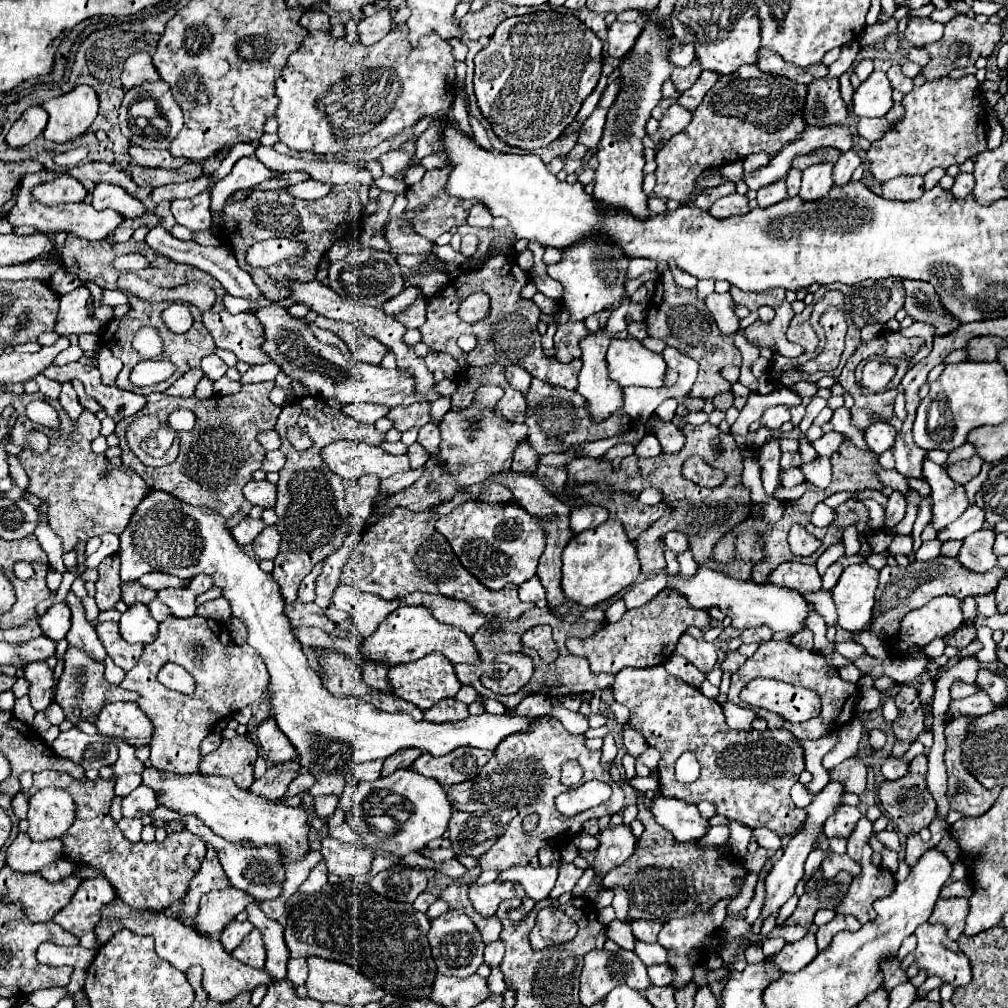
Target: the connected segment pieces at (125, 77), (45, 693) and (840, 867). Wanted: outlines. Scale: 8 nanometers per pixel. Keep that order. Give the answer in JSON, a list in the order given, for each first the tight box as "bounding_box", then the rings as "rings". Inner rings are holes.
[{"bounding_box":[121,53,159,89],"rings":[[[135,53],[125,61],[123,73],[121,73],[121,83],[123,89],[133,89],[141,83],[149,83],[149,81],[157,81],[159,75],[151,63],[151,55],[149,53]]]},{"bounding_box":[23,663,55,711],"rings":[[[29,663],[25,667],[23,677],[29,683],[27,695],[31,699],[33,709],[43,711],[45,707],[49,707],[51,705],[51,691],[53,691],[53,685],[55,685],[53,671],[45,663]],[[35,665],[41,665],[41,667],[35,667]]]},{"bounding_box":[821,853,861,879],"rings":[[[837,853],[829,855],[823,861],[821,869],[825,873],[825,879],[833,879],[839,871],[847,871],[851,875],[859,875],[859,871],[861,871],[861,867],[857,863],[853,863],[853,859],[849,855],[837,855]]]}]

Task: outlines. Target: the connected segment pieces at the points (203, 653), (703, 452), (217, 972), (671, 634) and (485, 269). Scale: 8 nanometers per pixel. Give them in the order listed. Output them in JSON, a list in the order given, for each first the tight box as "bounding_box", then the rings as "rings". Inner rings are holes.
[{"bounding_box":[119,615,267,775],"rings":[[[195,615],[189,619],[169,617],[159,623],[157,639],[145,645],[139,663],[125,673],[119,687],[133,689],[141,695],[137,703],[155,725],[149,757],[151,765],[157,767],[161,773],[191,775],[201,773],[201,741],[211,733],[211,729],[215,729],[221,719],[257,703],[265,695],[267,683],[267,667],[253,651],[253,647],[249,647],[247,643],[235,645],[229,637],[229,629],[225,623]],[[165,663],[177,663],[181,667],[187,667],[187,671],[195,677],[197,689],[191,697],[173,693],[159,685],[157,673]]]},{"bounding_box":[567,425,765,579],"rings":[[[685,425],[685,447],[675,453],[675,455],[657,455],[653,459],[639,459],[637,455],[631,455],[627,459],[621,461],[621,469],[613,471],[609,461],[601,461],[601,459],[573,459],[567,467],[569,479],[571,481],[583,481],[583,483],[601,483],[603,487],[611,485],[619,491],[631,491],[631,493],[641,493],[647,487],[655,487],[661,489],[665,493],[665,501],[671,503],[675,509],[671,513],[667,513],[663,519],[659,519],[653,527],[649,527],[647,531],[643,531],[637,541],[637,557],[641,561],[641,573],[651,575],[651,573],[659,573],[666,567],[664,552],[661,547],[664,546],[664,537],[667,531],[683,531],[687,535],[689,548],[693,554],[693,558],[699,565],[707,567],[713,566],[715,569],[721,569],[725,573],[729,573],[735,579],[751,579],[751,563],[755,561],[763,561],[765,559],[765,551],[763,551],[763,539],[759,535],[759,531],[755,529],[747,529],[743,533],[739,533],[735,539],[739,541],[739,555],[731,561],[728,566],[715,564],[711,560],[711,552],[717,539],[721,539],[727,531],[735,529],[737,523],[745,521],[749,517],[749,491],[741,485],[741,471],[743,471],[743,457],[741,451],[733,439],[731,433],[723,433],[723,455],[715,455],[711,449],[711,439],[713,437],[721,437],[721,431],[715,425]],[[691,455],[699,455],[705,463],[721,469],[727,473],[727,481],[719,487],[719,489],[703,489],[697,487],[695,483],[687,481],[681,477],[681,463],[685,463]]]},{"bounding_box":[95,899,273,1001],"rings":[[[113,899],[109,905],[105,905],[103,915],[95,927],[99,945],[109,941],[121,929],[131,929],[133,933],[139,933],[139,935],[151,935],[155,939],[157,955],[161,959],[165,959],[167,963],[171,963],[179,971],[187,971],[191,965],[201,965],[203,967],[203,989],[215,1001],[231,1001],[241,991],[253,991],[259,985],[271,985],[273,983],[271,975],[267,979],[265,969],[253,969],[253,967],[243,965],[241,961],[233,959],[221,947],[221,943],[217,939],[201,937],[191,927],[187,927],[183,921],[167,917],[167,915],[159,915],[159,913],[155,915],[151,911],[137,911],[137,909],[131,909],[127,903],[123,903],[121,899]]]},{"bounding_box":[567,589,711,675],"rings":[[[663,589],[657,599],[651,603],[631,609],[623,615],[621,621],[605,625],[601,631],[593,633],[587,639],[569,639],[567,647],[573,655],[585,657],[589,661],[591,671],[595,673],[613,673],[617,675],[625,667],[653,667],[667,661],[687,627],[695,625],[699,629],[709,627],[711,617],[703,609],[693,609],[687,605],[685,597],[677,591]]]},{"bounding_box":[421,255,581,389],"rings":[[[493,255],[481,269],[467,269],[457,279],[449,281],[449,285],[429,299],[427,303],[427,321],[421,327],[423,343],[429,345],[433,351],[449,353],[453,359],[461,357],[461,349],[457,345],[459,335],[463,333],[475,333],[477,335],[477,349],[473,349],[467,355],[469,365],[491,365],[491,363],[503,363],[507,365],[521,365],[525,367],[533,377],[553,385],[553,387],[565,387],[575,389],[577,387],[577,375],[581,371],[581,359],[571,361],[569,365],[559,363],[557,359],[547,359],[541,349],[541,335],[537,333],[539,323],[539,307],[533,301],[525,301],[519,297],[519,291],[529,281],[529,273],[523,271],[519,265],[511,263],[511,257],[507,255]],[[483,291],[491,297],[491,313],[485,321],[479,321],[475,325],[463,323],[457,315],[461,301],[465,301],[467,295]],[[493,329],[493,331],[485,331]]]}]

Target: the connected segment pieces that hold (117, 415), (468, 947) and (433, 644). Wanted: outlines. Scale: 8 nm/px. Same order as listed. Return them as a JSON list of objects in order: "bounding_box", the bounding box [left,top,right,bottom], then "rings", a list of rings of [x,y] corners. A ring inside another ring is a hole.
[{"bounding_box":[43,363,145,423],"rings":[[[67,363],[67,365],[51,365],[43,371],[45,377],[57,379],[59,383],[71,381],[71,379],[81,379],[85,391],[89,397],[93,397],[105,413],[119,423],[125,417],[135,415],[145,407],[145,397],[135,395],[131,391],[121,391],[117,387],[107,387],[99,379],[99,369],[83,365],[83,363]]]},{"bounding_box":[429,909,483,977],"rings":[[[449,909],[447,913],[435,917],[431,921],[429,929],[429,943],[433,949],[433,959],[437,963],[437,971],[441,975],[455,975],[455,977],[469,977],[477,971],[477,967],[483,963],[483,939],[477,931],[475,923],[461,911]]]},{"bounding_box":[295,605,479,667],"rings":[[[401,605],[379,625],[379,629],[367,641],[361,641],[359,645],[355,645],[349,639],[333,639],[325,631],[313,629],[313,627],[297,627],[295,635],[299,641],[313,641],[313,645],[337,649],[337,651],[345,653],[347,657],[351,657],[355,663],[361,663],[363,659],[373,659],[373,661],[385,663],[387,667],[393,667],[393,665],[401,665],[401,663],[417,661],[423,655],[429,655],[433,651],[443,653],[445,657],[449,657],[451,663],[467,663],[467,665],[479,663],[479,657],[475,653],[471,639],[461,629],[439,623],[431,615],[431,611],[421,605]]]}]

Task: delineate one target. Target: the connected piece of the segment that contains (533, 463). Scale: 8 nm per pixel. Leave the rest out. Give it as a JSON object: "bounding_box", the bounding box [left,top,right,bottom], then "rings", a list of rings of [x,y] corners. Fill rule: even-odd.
{"bounding_box":[513,443,537,475],"rings":[[[521,443],[515,449],[513,455],[513,471],[521,471],[521,473],[529,473],[529,475],[537,475],[537,453],[533,451],[533,447],[529,447],[529,443]]]}

